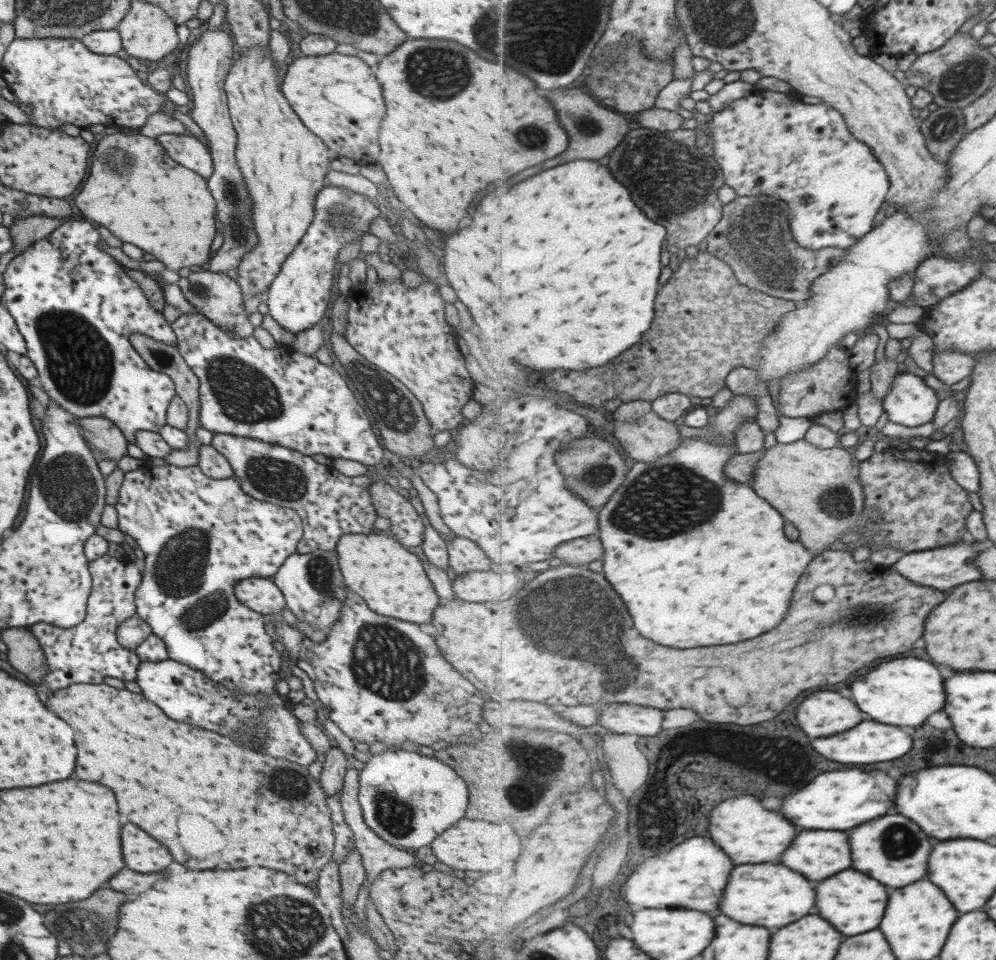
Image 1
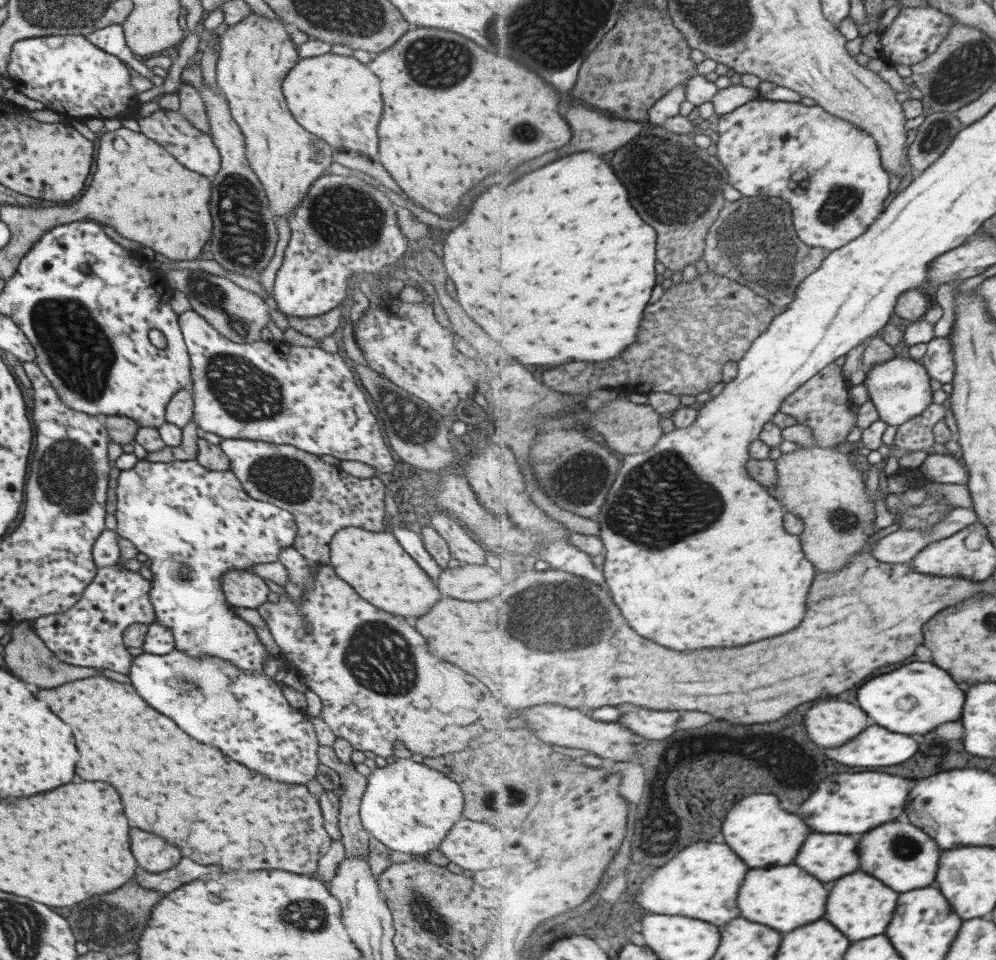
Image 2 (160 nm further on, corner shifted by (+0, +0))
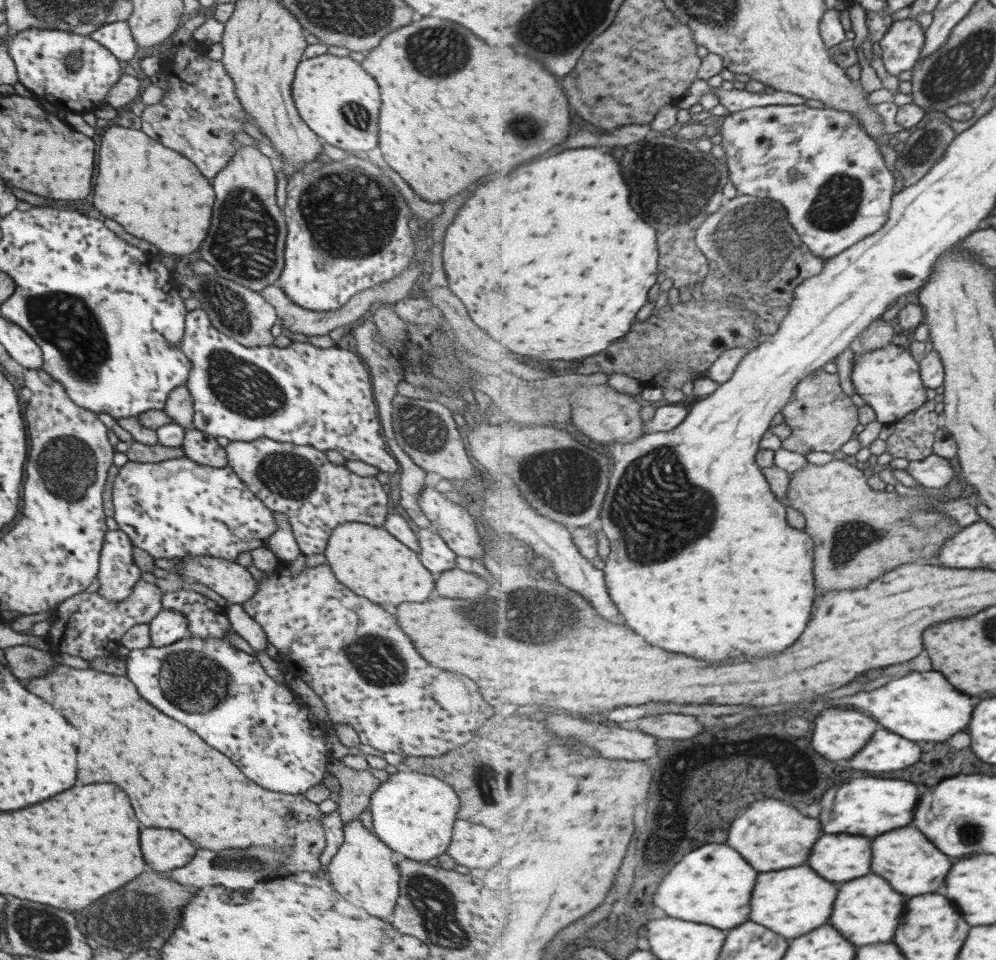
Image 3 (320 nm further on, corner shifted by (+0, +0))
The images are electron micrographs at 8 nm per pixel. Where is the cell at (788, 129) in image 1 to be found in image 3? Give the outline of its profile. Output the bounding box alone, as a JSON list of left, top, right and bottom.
[721,106,895,260]

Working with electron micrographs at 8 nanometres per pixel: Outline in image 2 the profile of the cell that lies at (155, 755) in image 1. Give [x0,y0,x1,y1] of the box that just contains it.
[37,675,331,876]

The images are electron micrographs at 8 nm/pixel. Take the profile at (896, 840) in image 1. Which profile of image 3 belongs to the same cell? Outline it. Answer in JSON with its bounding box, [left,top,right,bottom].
[873,826,953,896]

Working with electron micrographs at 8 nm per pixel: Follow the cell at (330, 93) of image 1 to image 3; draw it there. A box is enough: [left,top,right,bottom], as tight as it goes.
[290,53,379,155]

